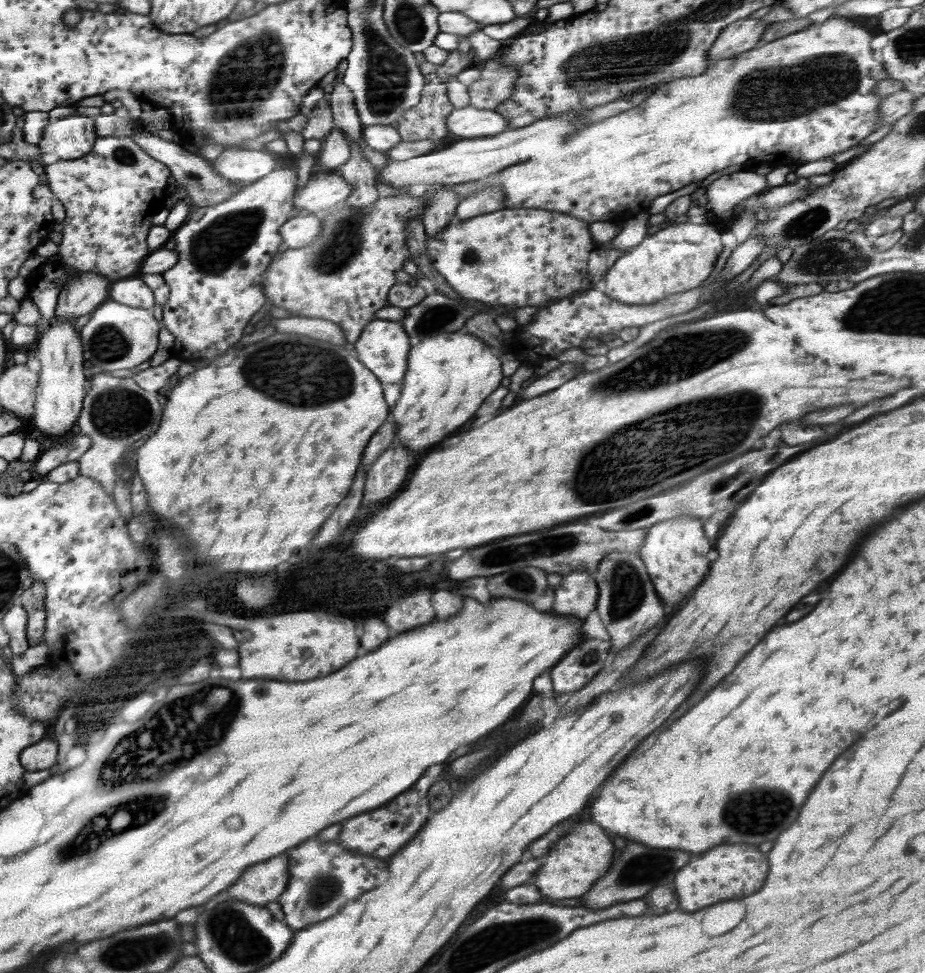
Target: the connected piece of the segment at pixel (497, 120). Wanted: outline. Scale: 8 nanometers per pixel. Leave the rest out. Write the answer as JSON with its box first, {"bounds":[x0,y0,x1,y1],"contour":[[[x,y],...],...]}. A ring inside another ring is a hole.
{"bounds":[446,106,507,138],"contour":[[[466,106],[454,109],[446,121],[447,129],[462,138],[478,138],[478,136],[494,136],[507,129],[507,118],[493,110]]]}

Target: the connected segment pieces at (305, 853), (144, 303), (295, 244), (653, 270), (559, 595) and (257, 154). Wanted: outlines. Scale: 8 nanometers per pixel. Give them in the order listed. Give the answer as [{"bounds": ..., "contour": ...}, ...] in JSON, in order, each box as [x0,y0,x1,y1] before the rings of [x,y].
[{"bounds":[276,838,390,930],"contour":[[[319,838],[314,842],[310,840],[306,844],[300,844],[298,848],[289,852],[288,872],[290,878],[288,885],[276,901],[286,915],[284,922],[294,930],[300,930],[304,926],[310,926],[334,916],[340,908],[344,908],[350,900],[360,896],[362,892],[368,892],[370,888],[376,888],[378,884],[386,884],[386,880],[390,880],[388,864],[381,858],[354,854],[341,847],[337,841],[321,841]]]},{"bounds":[108,277,156,309],"contour":[[[129,277],[113,283],[108,298],[134,308],[156,309],[152,290],[139,277]]]},{"bounds":[280,213,321,252],"contour":[[[313,213],[296,214],[292,220],[289,220],[280,228],[283,237],[280,252],[308,246],[317,239],[320,231],[321,220]]]},{"bounds":[604,219,724,304],"contour":[[[684,219],[684,224],[682,222],[678,224],[678,221],[674,224],[676,226],[664,228],[656,234],[644,238],[636,248],[632,248],[632,252],[628,252],[626,256],[616,260],[616,264],[606,272],[606,278],[604,278],[606,280],[605,292],[610,298],[624,302],[624,304],[652,304],[670,294],[692,290],[692,288],[700,286],[710,274],[714,274],[724,254],[721,230],[711,224],[704,226],[704,224],[689,223],[686,222],[686,219]]]},{"bounds":[552,570,598,620],"contour":[[[584,570],[572,572],[564,576],[562,588],[554,589],[556,598],[552,610],[566,616],[576,616],[578,620],[586,620],[588,614],[596,608],[598,585],[593,575]]]},{"bounds":[211,148,282,184],"contour":[[[232,148],[232,150],[224,150],[216,160],[212,161],[211,165],[217,174],[224,178],[229,178],[229,182],[237,182],[238,184],[250,184],[258,179],[264,178],[269,172],[278,169],[282,164],[280,155],[270,152],[268,149],[263,151]]]}]

